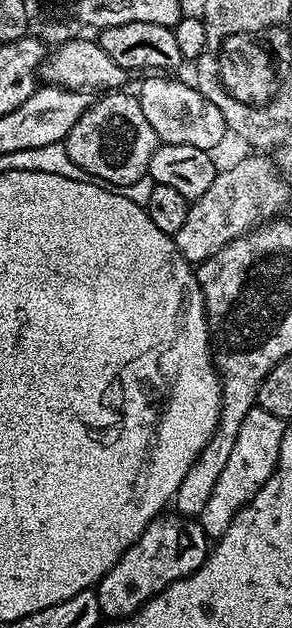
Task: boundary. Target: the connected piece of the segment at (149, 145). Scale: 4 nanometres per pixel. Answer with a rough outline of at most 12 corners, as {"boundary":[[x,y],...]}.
{"boundary":[[110,90],[66,135],[103,185],[149,173],[160,143],[137,95]]}

